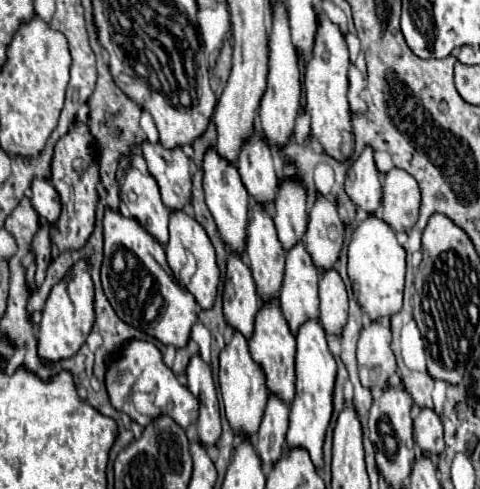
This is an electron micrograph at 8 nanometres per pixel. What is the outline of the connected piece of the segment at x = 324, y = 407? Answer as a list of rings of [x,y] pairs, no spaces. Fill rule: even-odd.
[[[311,319],[299,327],[297,333],[297,391],[291,403],[289,415],[289,431],[287,431],[287,445],[307,449],[317,473],[323,469],[323,441],[325,433],[333,415],[333,391],[335,391],[335,377],[337,365],[335,357],[331,355],[325,339],[325,331],[317,319]]]

